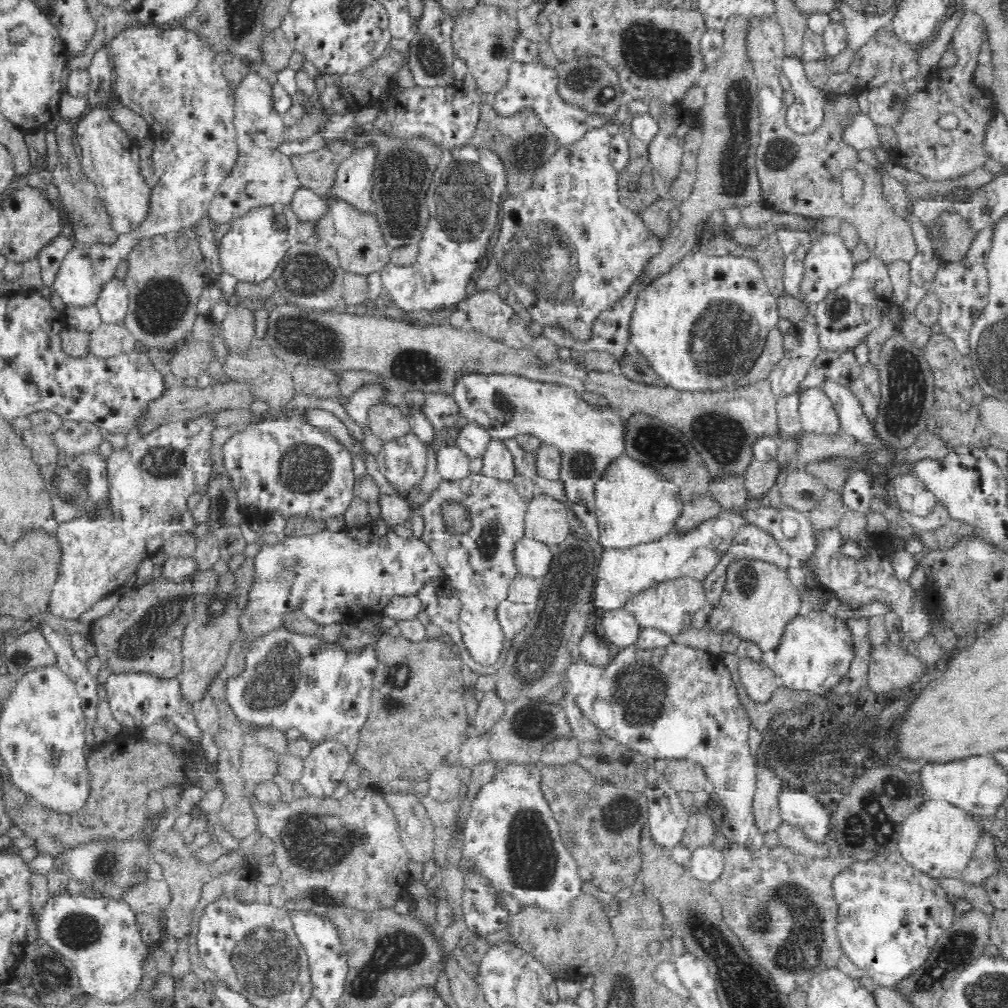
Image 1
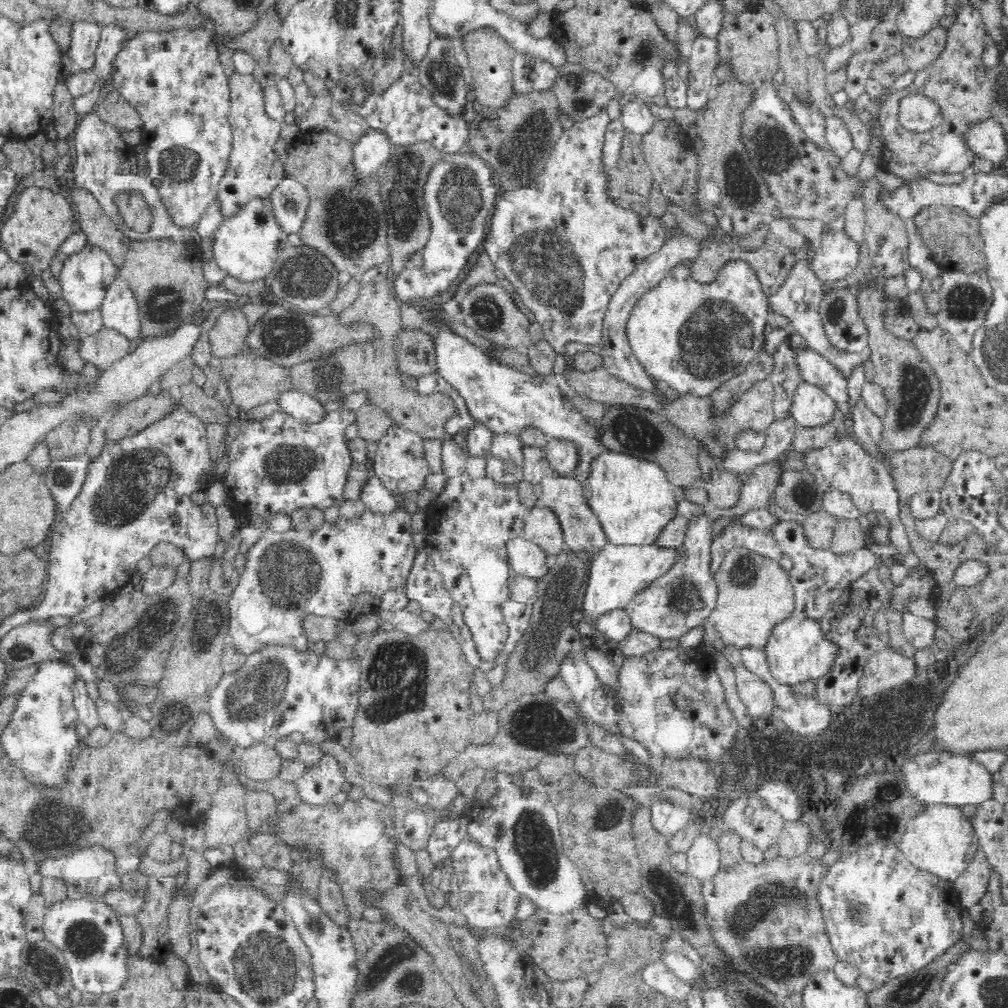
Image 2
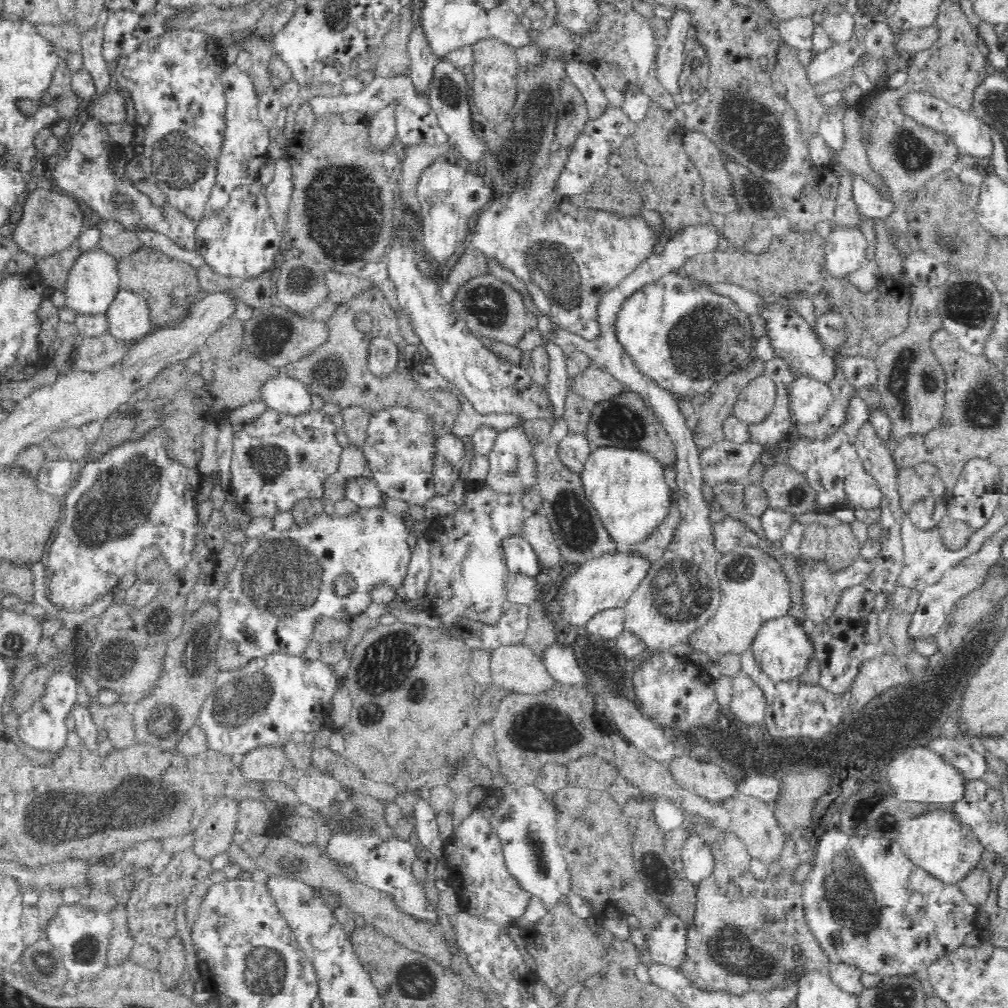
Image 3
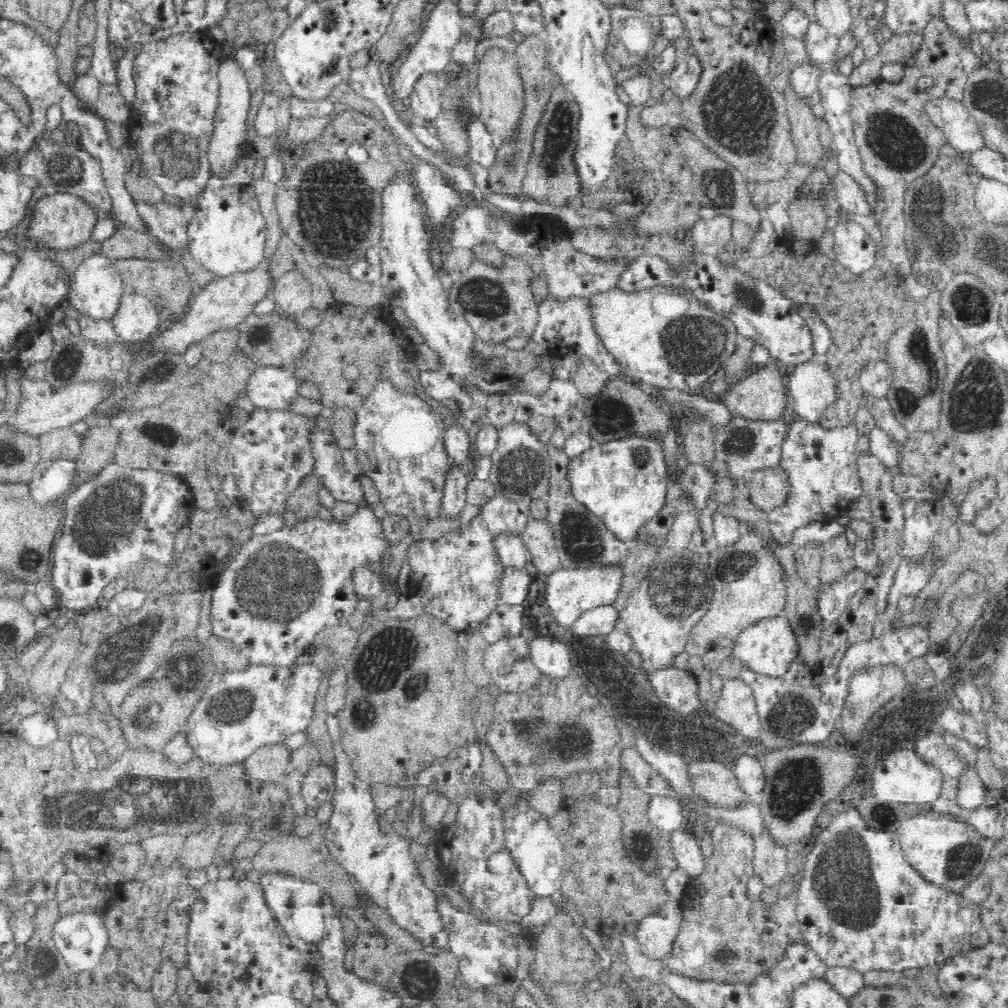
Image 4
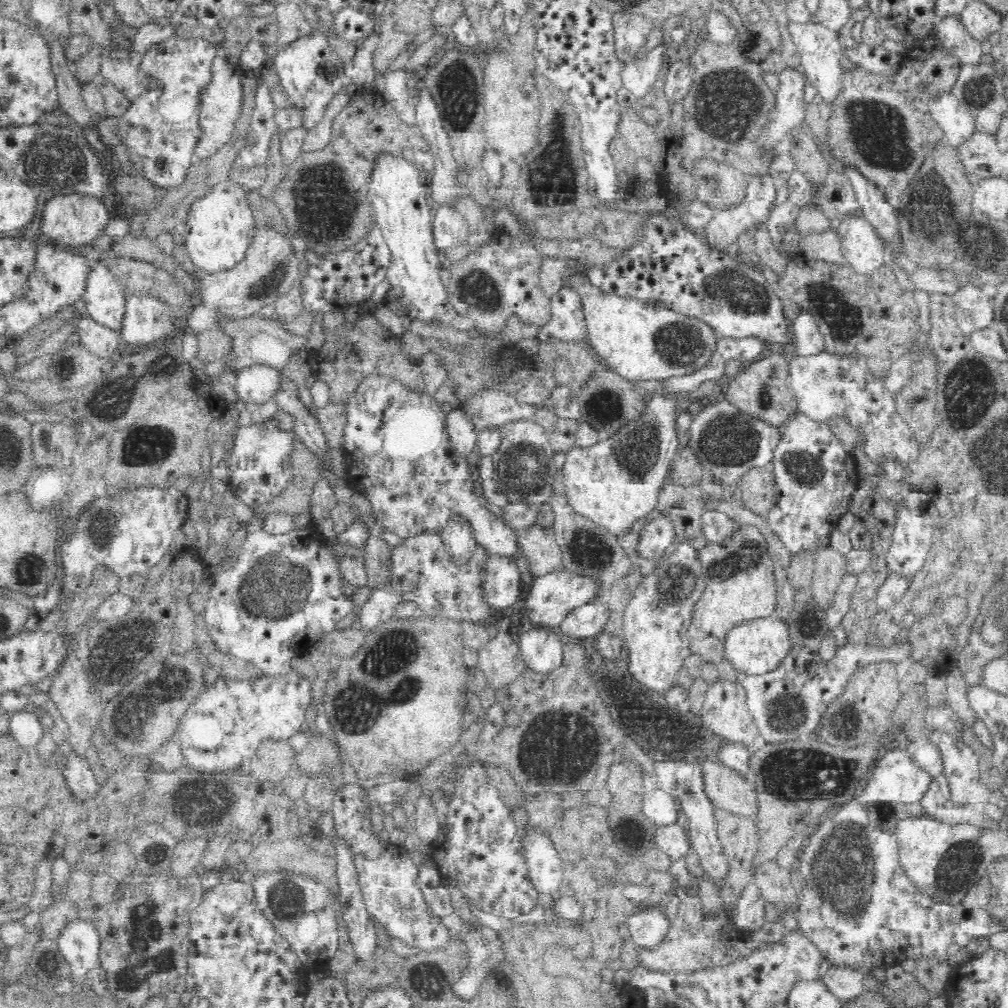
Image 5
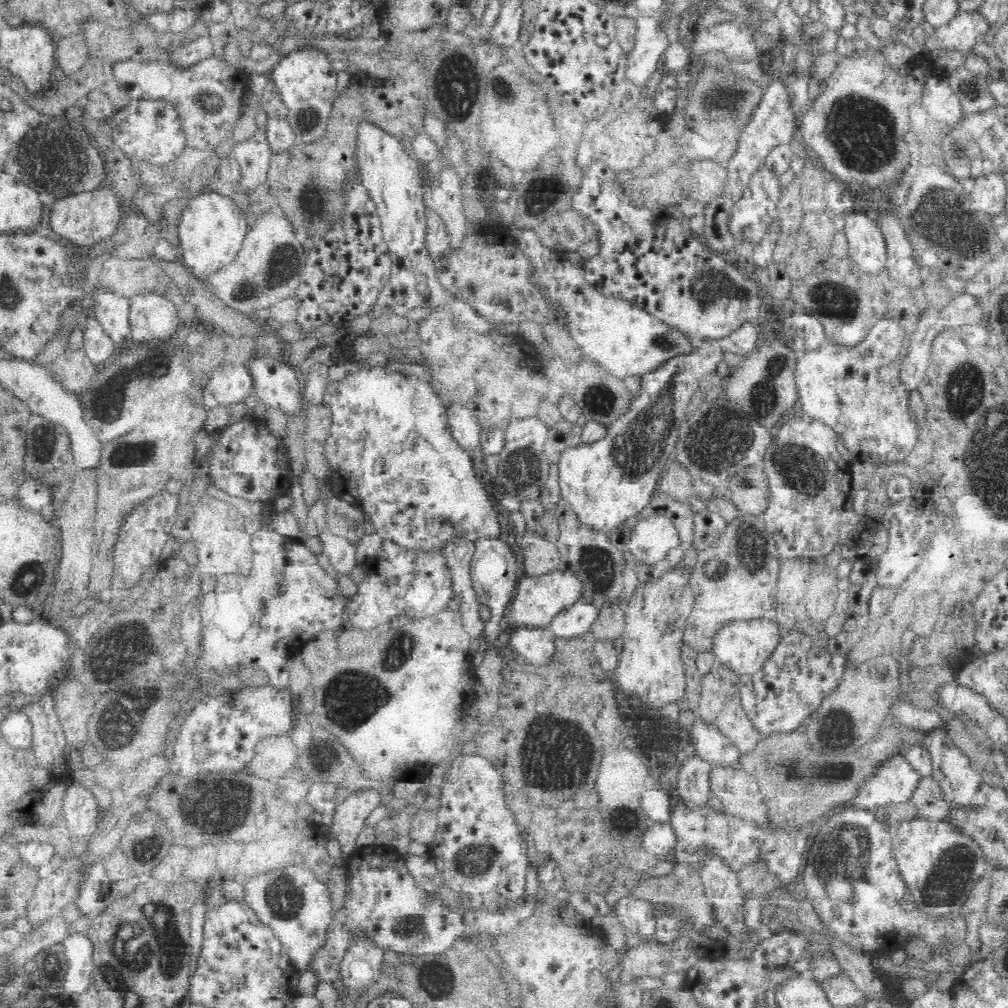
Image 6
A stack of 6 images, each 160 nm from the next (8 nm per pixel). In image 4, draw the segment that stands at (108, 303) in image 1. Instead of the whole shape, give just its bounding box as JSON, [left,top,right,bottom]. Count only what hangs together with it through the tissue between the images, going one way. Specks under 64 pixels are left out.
[111,293,160,347]

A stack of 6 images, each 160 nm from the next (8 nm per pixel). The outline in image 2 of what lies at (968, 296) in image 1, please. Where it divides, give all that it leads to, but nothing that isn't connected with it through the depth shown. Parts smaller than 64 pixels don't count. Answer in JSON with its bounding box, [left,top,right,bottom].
[938,267,993,353]

